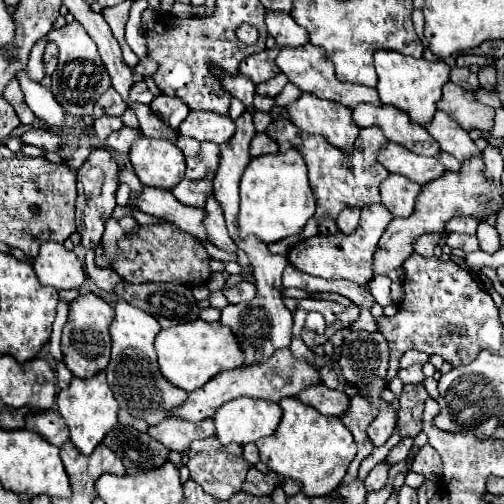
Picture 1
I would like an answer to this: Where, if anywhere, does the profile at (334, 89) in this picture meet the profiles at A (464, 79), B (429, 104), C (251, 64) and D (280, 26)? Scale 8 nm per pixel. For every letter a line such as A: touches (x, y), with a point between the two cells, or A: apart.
A: apart
B: touches (378, 95)
C: touches (275, 61)
D: touches (296, 46)

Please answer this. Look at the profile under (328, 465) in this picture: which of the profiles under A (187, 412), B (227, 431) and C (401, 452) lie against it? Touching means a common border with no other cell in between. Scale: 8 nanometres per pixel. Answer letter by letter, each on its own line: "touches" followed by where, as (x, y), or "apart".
A: touches (287, 396)
B: touches (277, 425)
C: apart

